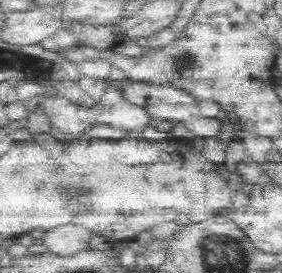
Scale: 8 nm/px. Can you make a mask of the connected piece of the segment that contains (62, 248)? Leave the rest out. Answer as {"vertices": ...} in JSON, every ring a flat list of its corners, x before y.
{"vertices":[[69,223,46,231,41,243,47,246,51,253,68,254,76,253,89,248,92,232,84,225]]}

